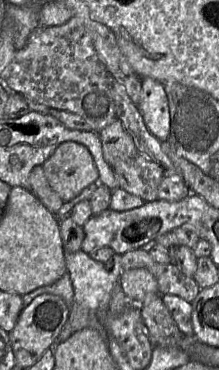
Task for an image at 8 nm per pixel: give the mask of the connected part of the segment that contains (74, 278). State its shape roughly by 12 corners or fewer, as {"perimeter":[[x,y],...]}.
{"perimeter":[[65,251],[74,304],[53,352],[108,310],[125,271],[121,256],[102,263]]}

